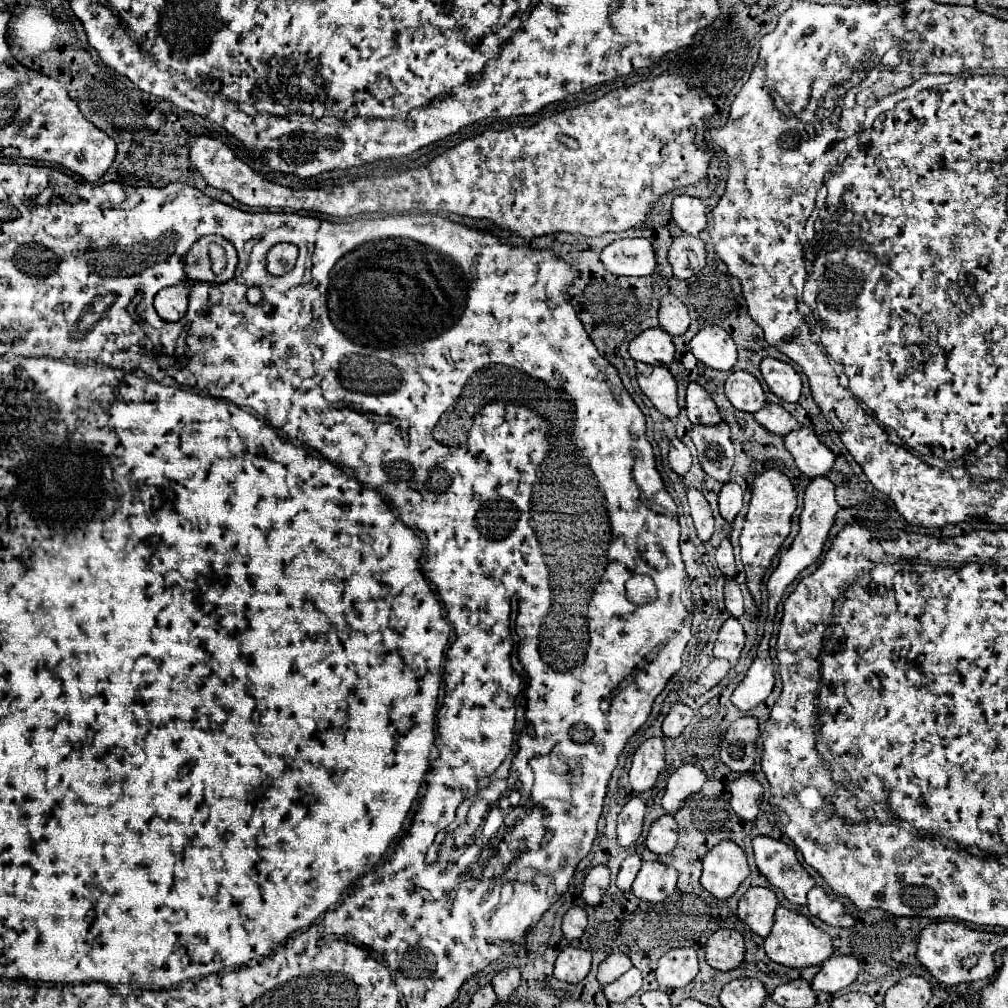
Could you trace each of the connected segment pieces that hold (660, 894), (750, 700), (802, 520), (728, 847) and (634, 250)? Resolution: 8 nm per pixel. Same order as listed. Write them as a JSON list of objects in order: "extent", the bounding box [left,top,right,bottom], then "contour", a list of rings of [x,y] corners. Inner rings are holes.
[{"extent":[633,861,677,901],"contour":[[[643,861],[641,871],[633,881],[633,893],[643,901],[663,901],[675,891],[677,871],[659,861]]]},{"extent":[731,657,775,711],"contour":[[[757,657],[749,667],[745,679],[733,691],[731,701],[739,711],[749,711],[769,697],[773,685],[775,685],[775,677],[773,677],[771,659]]]},{"extent":[767,477,837,615],"contour":[[[815,477],[811,479],[811,483],[805,489],[805,499],[803,499],[803,511],[799,517],[799,533],[793,539],[791,547],[787,551],[783,551],[777,569],[771,573],[771,579],[767,583],[769,589],[769,615],[775,615],[775,609],[785,593],[785,589],[797,579],[797,575],[807,569],[811,563],[815,563],[823,551],[823,545],[827,541],[829,529],[833,525],[835,513],[837,513],[837,501],[835,501],[835,485],[827,479],[827,477]]]},{"extent":[701,841,749,899],"contour":[[[723,841],[715,845],[703,857],[703,875],[701,885],[717,899],[731,897],[743,879],[749,875],[749,865],[745,859],[745,851],[731,843]]]},{"extent":[601,239,655,275],"contour":[[[617,239],[601,251],[605,269],[613,275],[651,275],[655,253],[647,239]]]}]

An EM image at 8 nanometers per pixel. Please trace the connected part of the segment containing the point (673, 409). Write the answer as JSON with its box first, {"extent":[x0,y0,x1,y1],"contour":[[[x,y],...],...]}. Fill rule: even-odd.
{"extent":[637,363,677,417],"contour":[[[637,363],[637,383],[641,391],[651,399],[651,403],[665,415],[677,417],[677,383],[667,367]]]}

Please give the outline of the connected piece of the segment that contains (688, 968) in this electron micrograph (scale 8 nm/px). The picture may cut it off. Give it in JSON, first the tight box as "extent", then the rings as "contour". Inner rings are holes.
{"extent":[655,947,699,989],"contour":[[[681,947],[681,949],[671,949],[661,957],[655,973],[657,973],[659,987],[675,989],[691,983],[697,971],[699,971],[699,965],[697,965],[695,949]]]}

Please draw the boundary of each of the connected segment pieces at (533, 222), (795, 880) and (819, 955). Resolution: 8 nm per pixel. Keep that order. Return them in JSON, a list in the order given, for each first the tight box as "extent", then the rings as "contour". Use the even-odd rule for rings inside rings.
[{"extent":[189,71,732,239],"contour":[[[679,71],[663,73],[657,79],[641,81],[627,89],[613,89],[611,93],[603,95],[593,103],[555,113],[533,127],[487,131],[445,151],[443,155],[435,157],[429,165],[405,171],[397,177],[357,179],[353,183],[345,183],[331,189],[295,191],[265,181],[259,175],[255,175],[255,171],[247,163],[239,161],[223,141],[213,137],[191,139],[189,147],[191,163],[201,171],[205,181],[215,189],[231,193],[237,201],[249,207],[291,207],[297,211],[305,209],[338,218],[367,213],[354,219],[340,218],[340,223],[350,223],[357,219],[382,219],[387,216],[418,214],[439,215],[449,219],[449,213],[455,213],[471,219],[489,219],[499,229],[515,233],[523,239],[533,239],[559,231],[597,237],[607,231],[619,233],[639,225],[649,215],[651,205],[663,193],[670,193],[673,189],[701,181],[707,175],[709,155],[693,145],[695,127],[699,119],[712,117],[718,111],[722,111],[722,126],[725,125],[732,102],[715,103],[701,89],[691,89]]]},{"extent":[753,835,815,905],"contour":[[[757,835],[753,839],[753,853],[759,873],[765,875],[771,885],[779,887],[787,901],[807,905],[807,893],[815,881],[799,863],[791,845],[779,839]]]},{"extent":[765,905,833,969],"contour":[[[779,905],[775,911],[775,925],[771,933],[765,937],[765,953],[775,963],[803,969],[811,965],[821,965],[825,959],[829,959],[833,955],[833,941],[825,931],[817,929],[805,915],[799,915]]]}]

